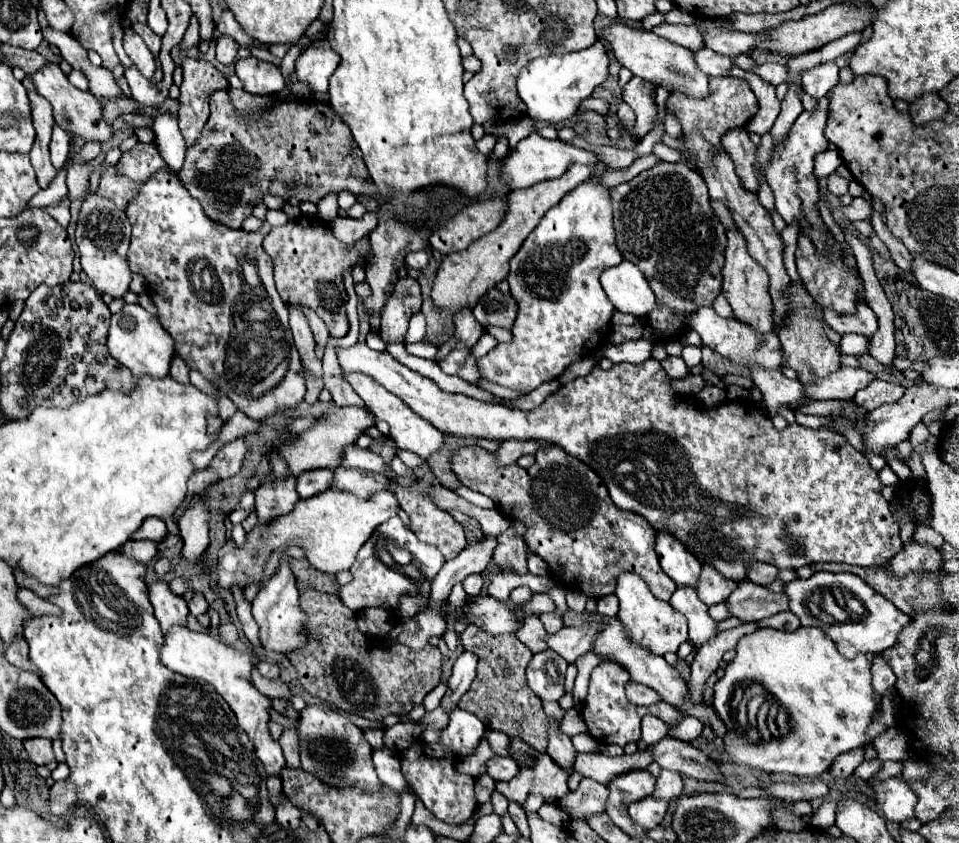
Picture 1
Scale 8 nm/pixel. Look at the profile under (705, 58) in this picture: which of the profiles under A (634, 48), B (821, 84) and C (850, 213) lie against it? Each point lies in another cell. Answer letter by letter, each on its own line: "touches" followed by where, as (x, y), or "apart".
A: touches (699, 65)
B: apart
C: apart

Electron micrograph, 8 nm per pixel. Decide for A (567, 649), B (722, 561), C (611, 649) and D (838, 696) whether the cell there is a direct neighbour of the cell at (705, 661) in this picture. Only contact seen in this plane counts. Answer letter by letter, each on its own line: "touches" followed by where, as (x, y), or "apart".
A: apart
B: apart
C: touches (686, 693)
D: touches (745, 635)

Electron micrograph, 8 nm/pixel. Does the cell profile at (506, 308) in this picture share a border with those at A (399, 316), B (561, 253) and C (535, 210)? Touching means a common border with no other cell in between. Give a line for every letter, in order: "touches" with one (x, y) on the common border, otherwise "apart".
A: apart
B: touches (517, 309)
C: touches (482, 295)

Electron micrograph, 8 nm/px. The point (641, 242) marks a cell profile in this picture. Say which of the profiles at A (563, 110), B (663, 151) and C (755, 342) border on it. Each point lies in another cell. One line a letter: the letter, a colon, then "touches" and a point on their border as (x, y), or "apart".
A: apart
B: touches (670, 162)
C: touches (692, 314)

